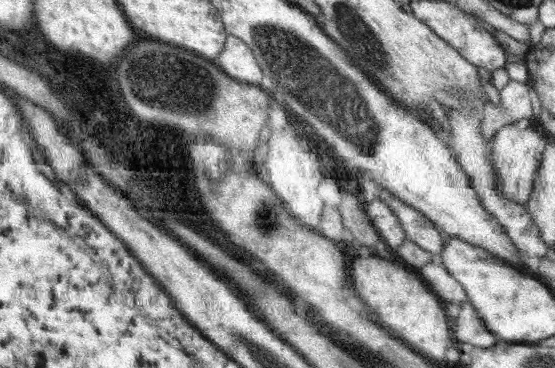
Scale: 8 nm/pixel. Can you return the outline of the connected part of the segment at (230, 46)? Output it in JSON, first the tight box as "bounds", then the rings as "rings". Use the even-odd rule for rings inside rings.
{"bounds":[213,35,265,85],"rings":[[[235,35],[226,38],[225,48],[213,62],[215,66],[223,66],[223,71],[235,80],[252,85],[263,84],[265,81],[265,74],[260,64],[257,64],[252,50]]]}

